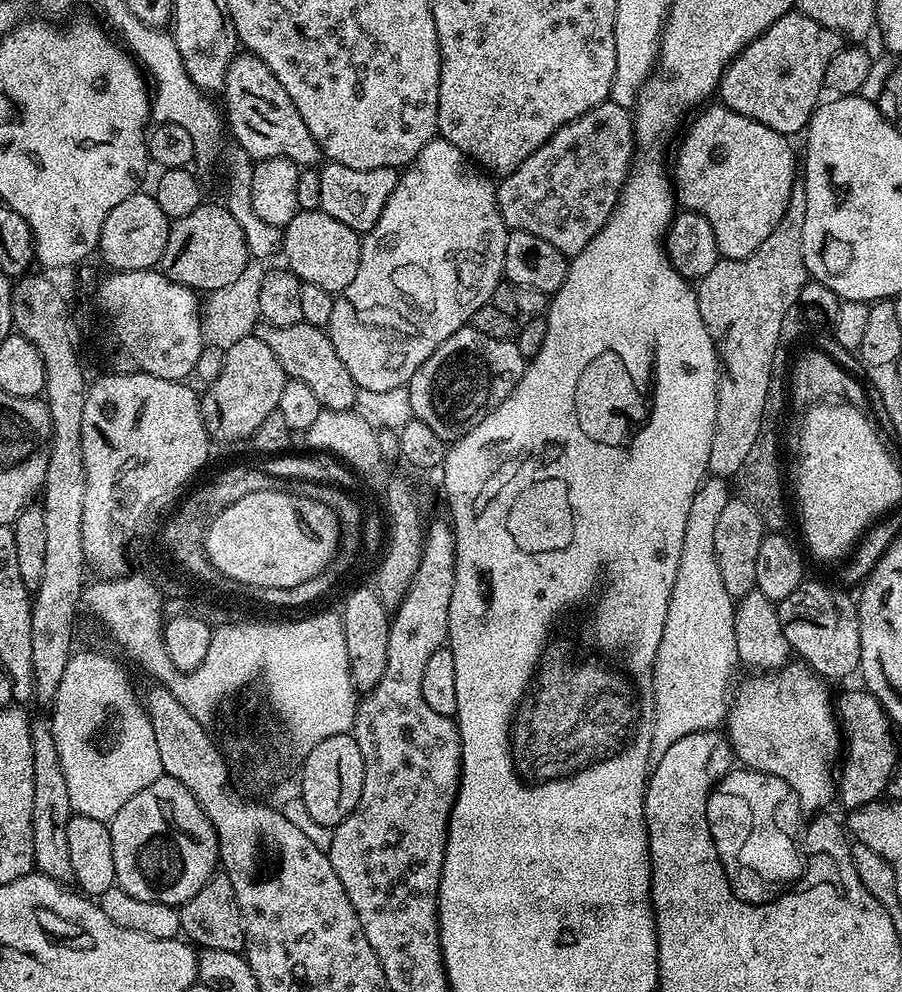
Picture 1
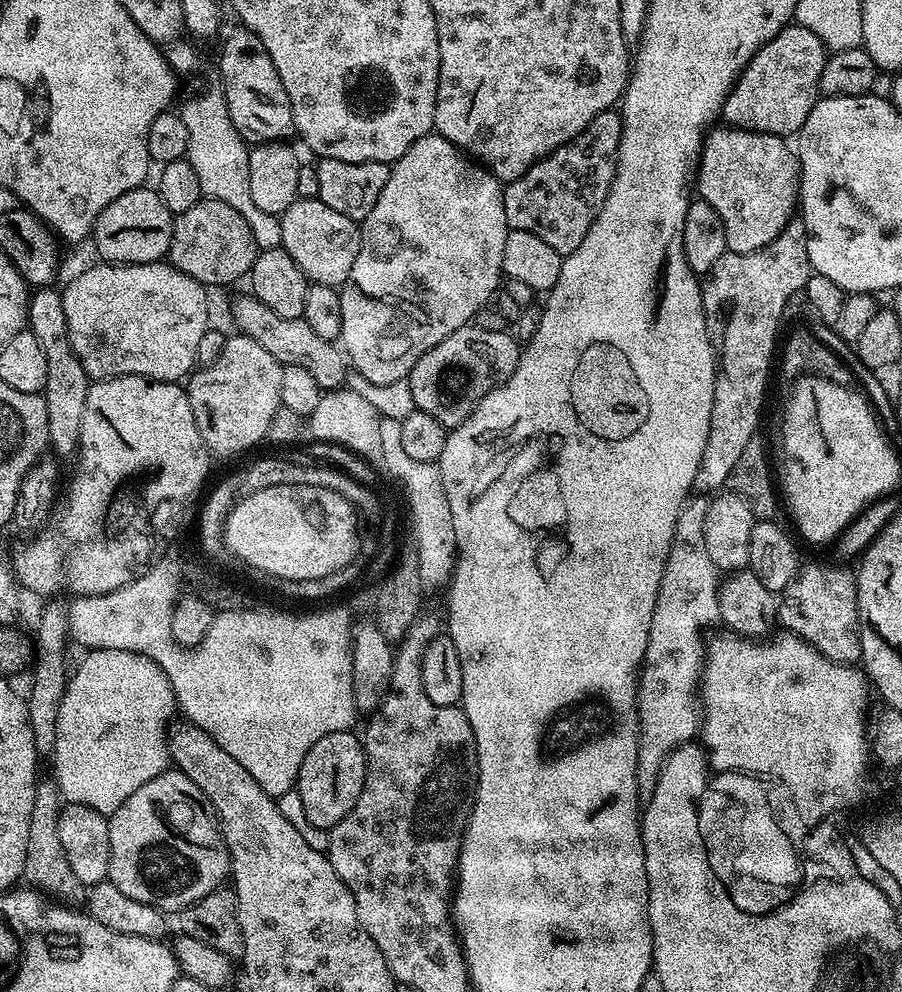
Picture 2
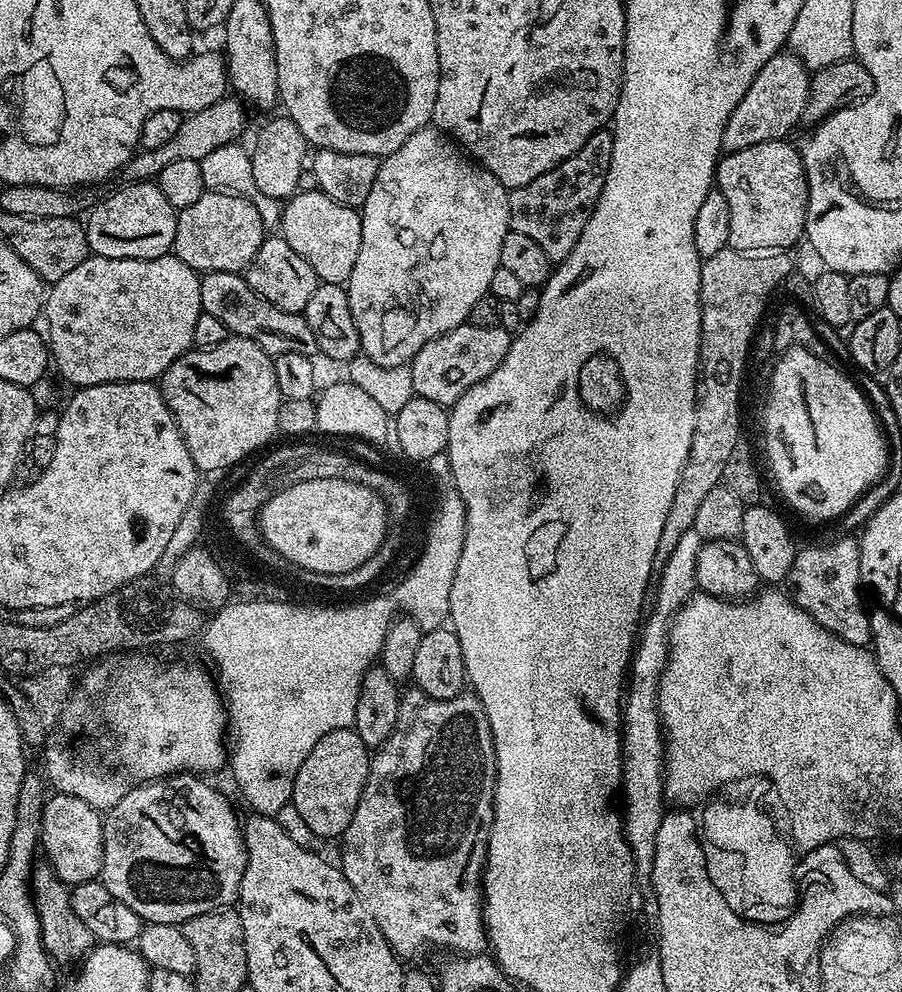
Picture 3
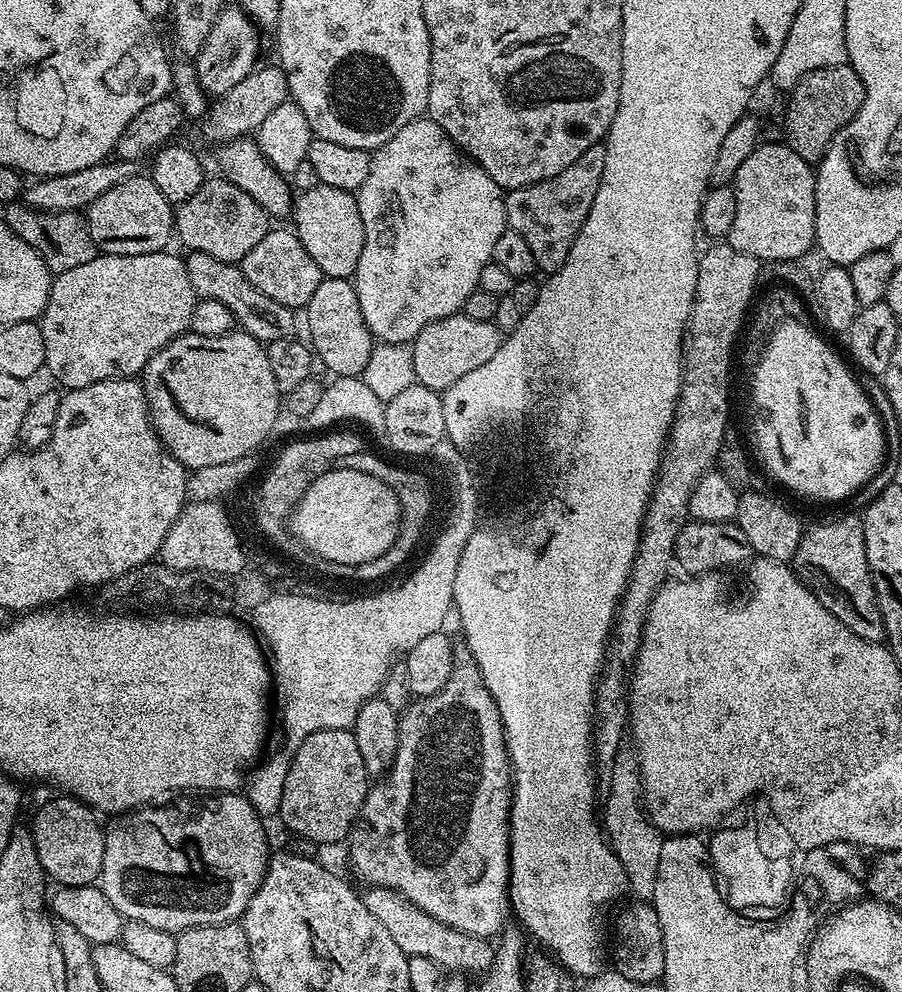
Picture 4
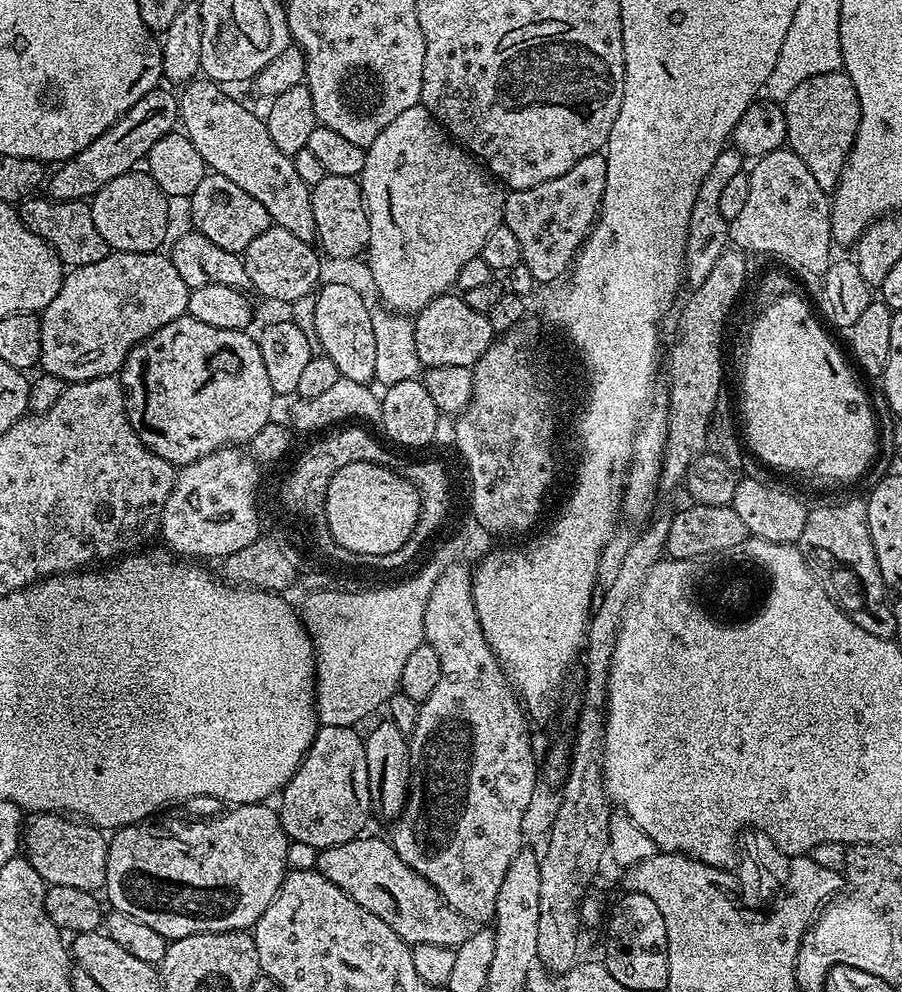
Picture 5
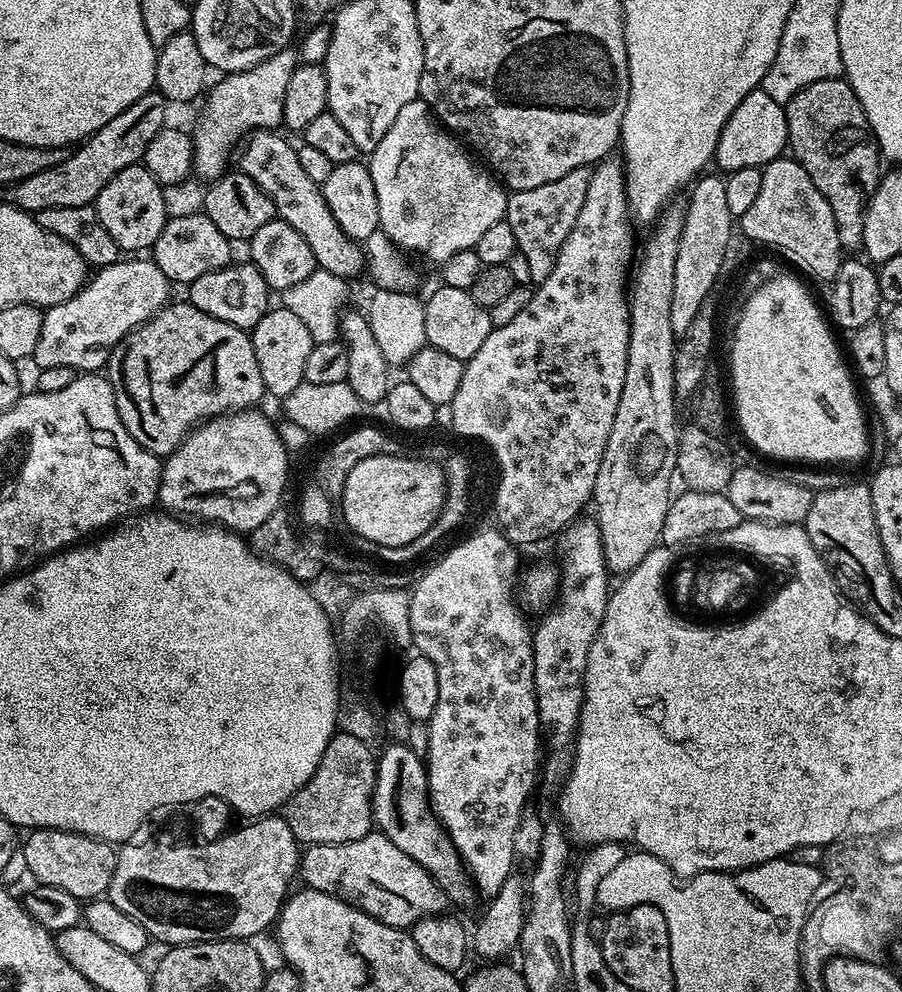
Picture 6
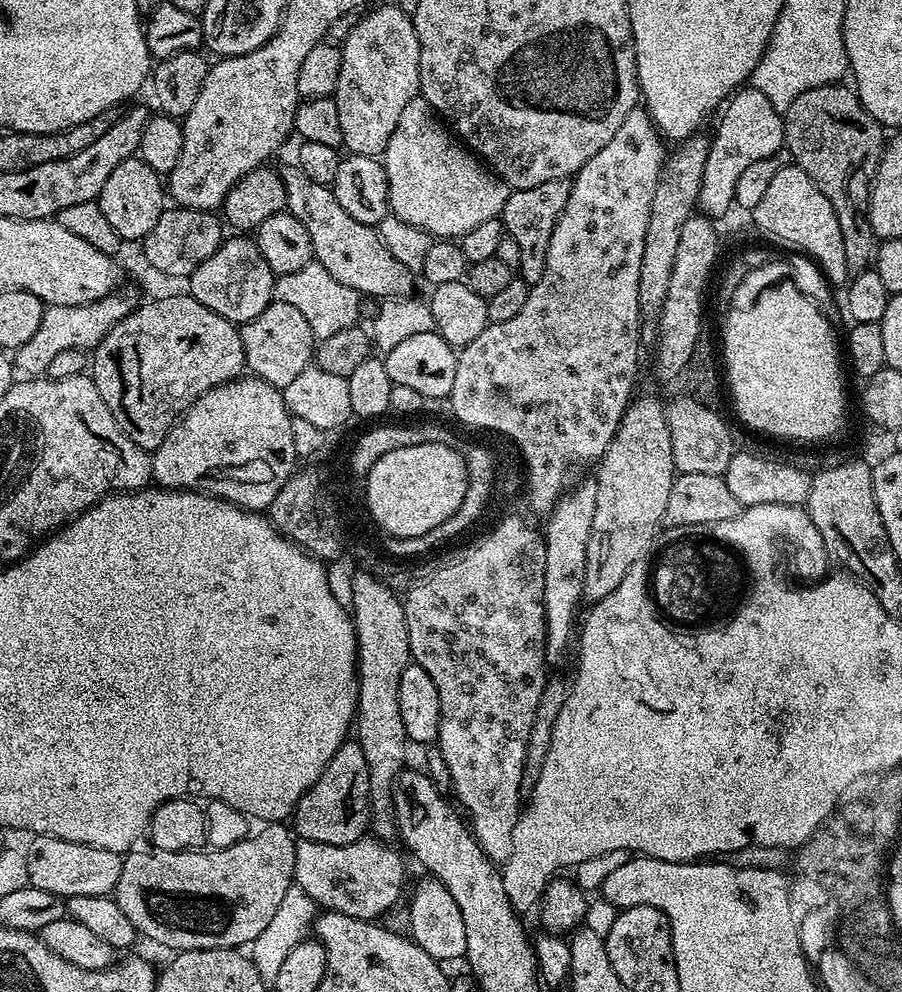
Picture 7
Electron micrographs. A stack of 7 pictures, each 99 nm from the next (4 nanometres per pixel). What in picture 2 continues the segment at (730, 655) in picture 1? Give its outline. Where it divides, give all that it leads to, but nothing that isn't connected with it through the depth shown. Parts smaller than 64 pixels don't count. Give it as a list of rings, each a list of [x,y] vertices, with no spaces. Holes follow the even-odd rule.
[[[692,498],[684,505],[682,511],[678,514],[678,522],[674,526],[674,538],[670,542],[670,554],[666,558],[666,566],[662,570],[662,580],[658,582],[658,596],[654,598],[654,614],[650,618],[650,638],[646,638],[646,654],[644,661],[640,663],[640,671],[636,682],[636,713],[640,719],[640,737],[638,738],[638,762],[636,763],[637,784],[641,793],[650,794],[656,785],[656,779],[660,777],[662,766],[668,760],[668,755],[675,750],[675,747],[686,742],[686,738],[698,732],[698,704],[694,699],[694,685],[702,671],[702,640],[700,644],[700,631],[707,624],[717,623],[720,620],[720,607],[716,597],[718,587],[718,570],[714,562],[710,562],[710,554],[706,551],[706,536],[704,534],[704,523],[706,522],[706,510],[708,509],[708,500],[704,498]]]

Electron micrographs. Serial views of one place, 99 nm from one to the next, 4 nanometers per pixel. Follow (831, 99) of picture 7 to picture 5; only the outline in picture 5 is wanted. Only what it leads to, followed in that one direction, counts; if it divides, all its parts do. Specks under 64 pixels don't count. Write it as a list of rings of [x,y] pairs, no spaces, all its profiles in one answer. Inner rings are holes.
[[[843,70],[830,74],[814,74],[814,78],[806,78],[806,82],[802,82],[792,91],[790,98],[782,101],[782,107],[786,120],[787,147],[791,148],[794,154],[798,154],[802,162],[806,162],[806,167],[810,169],[810,174],[814,174],[818,186],[825,190],[835,189],[860,125],[860,103],[858,90],[854,90],[854,82],[850,82],[850,78]]]

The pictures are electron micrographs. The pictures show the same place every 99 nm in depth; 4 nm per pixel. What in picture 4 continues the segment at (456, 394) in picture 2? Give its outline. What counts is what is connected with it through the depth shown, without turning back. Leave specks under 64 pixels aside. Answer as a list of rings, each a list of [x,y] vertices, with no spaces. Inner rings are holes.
[[[462,314],[430,322],[410,344],[416,383],[437,390],[448,388],[458,382],[462,374],[470,374],[470,370],[490,362],[490,357],[498,351],[501,339],[502,333],[495,323],[474,322],[474,318],[466,318]]]

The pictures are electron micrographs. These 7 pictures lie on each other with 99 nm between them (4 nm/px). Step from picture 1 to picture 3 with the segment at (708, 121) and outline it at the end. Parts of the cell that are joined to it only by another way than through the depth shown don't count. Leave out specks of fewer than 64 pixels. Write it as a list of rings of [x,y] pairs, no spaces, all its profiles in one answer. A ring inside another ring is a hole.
[[[758,142],[758,146],[721,155],[714,184],[730,206],[729,248],[763,254],[801,243],[808,213],[808,183],[797,145],[788,143],[792,142]]]

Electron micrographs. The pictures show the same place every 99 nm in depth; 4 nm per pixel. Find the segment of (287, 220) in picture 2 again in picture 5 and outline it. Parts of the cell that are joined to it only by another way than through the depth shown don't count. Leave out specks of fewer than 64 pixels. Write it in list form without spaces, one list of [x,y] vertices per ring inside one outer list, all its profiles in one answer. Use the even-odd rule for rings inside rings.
[[[326,174],[322,182],[311,185],[311,193],[319,251],[325,257],[333,256],[336,260],[352,260],[359,252],[361,255],[368,247],[370,222],[366,214],[359,179],[355,176]]]

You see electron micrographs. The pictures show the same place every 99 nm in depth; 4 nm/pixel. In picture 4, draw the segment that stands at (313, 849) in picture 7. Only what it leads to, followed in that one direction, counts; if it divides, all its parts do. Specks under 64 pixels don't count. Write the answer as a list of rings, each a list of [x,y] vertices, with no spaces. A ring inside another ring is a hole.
[[[369,887],[367,891],[363,893],[366,910],[370,910],[370,914],[374,914],[374,918],[378,918],[378,922],[382,922],[382,926],[386,926],[390,938],[394,938],[394,942],[398,942],[398,950],[402,950],[408,956],[430,958],[432,962],[438,962],[438,966],[448,974],[469,974],[468,972],[483,974],[487,972],[492,964],[494,948],[485,937],[471,936],[462,930],[454,930],[450,926],[438,922],[430,914],[418,910],[418,906],[411,904],[402,894],[389,888]]]

